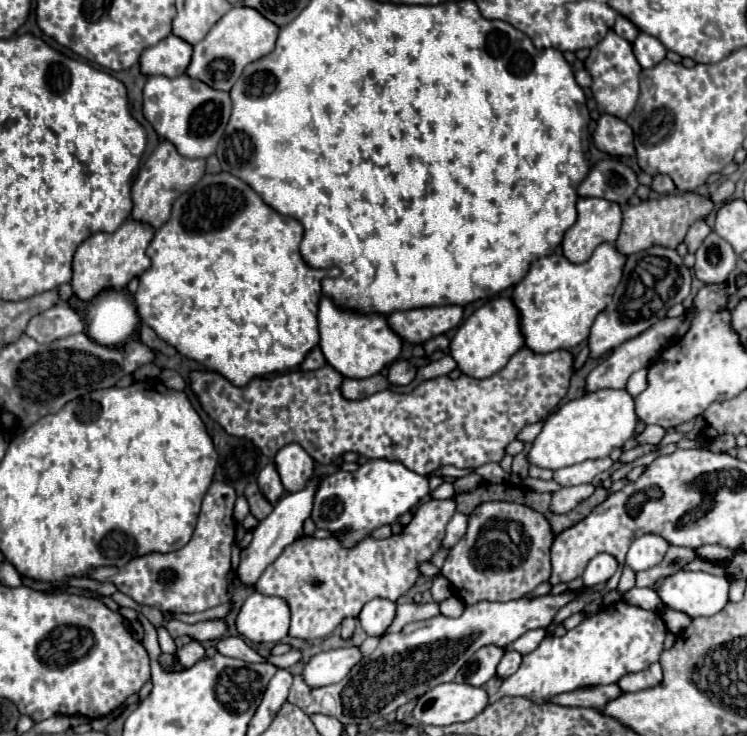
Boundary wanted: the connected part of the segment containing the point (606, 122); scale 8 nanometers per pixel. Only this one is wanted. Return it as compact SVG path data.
M603 114L597 120L593 142L601 152L611 156L633 156L633 130L621 118L611 118L611 114Z

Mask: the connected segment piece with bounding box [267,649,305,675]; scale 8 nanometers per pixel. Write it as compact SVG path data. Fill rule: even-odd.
M295 649L281 656L270 655L267 660L268 663L279 668L289 670L292 675L301 673L305 667L305 664L302 662L301 652Z

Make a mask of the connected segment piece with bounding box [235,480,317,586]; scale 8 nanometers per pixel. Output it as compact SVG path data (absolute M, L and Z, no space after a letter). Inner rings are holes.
M309 480L309 484L301 492L283 496L273 506L273 512L265 520L259 522L259 526L253 530L253 542L245 550L241 550L241 562L239 562L237 570L235 570L235 578L241 582L241 586L253 586L259 580L259 576L263 574L263 570L271 562L275 562L275 558L279 558L283 548L303 536L303 522L311 514L315 488L317 488L317 480Z

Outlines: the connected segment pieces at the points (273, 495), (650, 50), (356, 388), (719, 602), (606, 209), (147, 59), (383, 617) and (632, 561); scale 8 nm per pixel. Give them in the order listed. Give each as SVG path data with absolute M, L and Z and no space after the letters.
M267 464L267 466L261 470L261 474L259 474L259 478L257 478L257 484L259 484L263 496L265 496L271 504L275 504L275 502L283 496L283 484L281 484L279 474L277 474L277 470L275 470L273 464Z
M639 32L639 36L635 38L633 42L633 50L635 50L635 58L637 62L643 66L643 68L651 68L655 66L657 62L661 62L667 54L665 46L655 38L655 36L649 36L645 32Z
M375 374L371 378L363 378L363 380L345 378L343 386L341 386L341 392L347 400L359 400L359 398L367 398L367 396L377 394L379 390L387 390L387 388L389 388L387 376Z
M677 572L671 578L665 578L657 590L667 608L685 612L691 618L697 616L715 616L729 602L729 580L725 576L713 576L707 572Z
M579 198L577 222L563 238L563 254L571 262L585 262L603 242L615 242L621 230L621 206L603 198Z
M169 34L159 44L143 50L141 54L141 72L145 76L167 76L175 78L185 74L191 62L191 44L183 42L181 38Z
M373 598L359 614L359 622L369 636L379 636L395 618L395 602L387 598Z
M645 534L637 540L633 540L625 564L629 564L635 572L653 568L663 560L663 554L667 554L669 542L665 538L659 538L657 534Z

